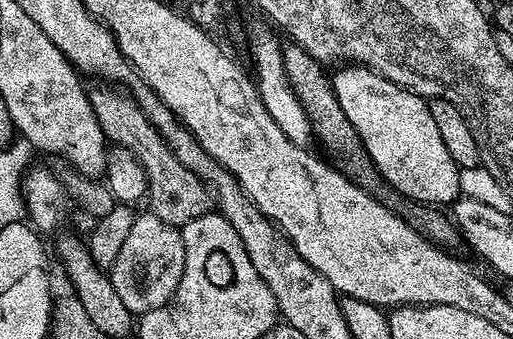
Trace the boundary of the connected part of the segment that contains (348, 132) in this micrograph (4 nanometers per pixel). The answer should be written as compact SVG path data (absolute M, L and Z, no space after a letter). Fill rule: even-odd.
M296 43L286 44L283 52L287 79L307 111L309 122L313 125L314 138L318 142L321 140L322 147L329 151L330 155L328 154L328 156L335 162L336 168L340 169L349 180L354 181L361 188L375 191L376 196L385 202L388 209L401 214L401 218L412 229L418 229L425 240L432 241L434 245L453 247L449 245L459 241L459 230L448 212L440 213L437 210L440 208L434 207L432 204L408 200L402 197L396 189L383 183L383 178L367 155L365 144L359 139L351 119L343 113L343 107L339 105L330 74L328 72L325 74L326 66L322 62L316 61L302 45Z

